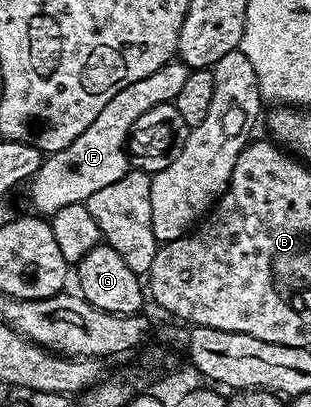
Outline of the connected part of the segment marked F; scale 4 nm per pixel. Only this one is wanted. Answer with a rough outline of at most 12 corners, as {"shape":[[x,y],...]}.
{"shape":[[170,62],[131,82],[28,181],[42,218],[130,171],[133,124],[187,82]]}

